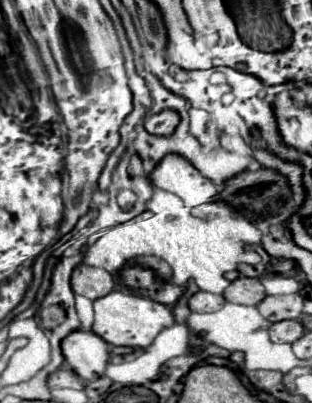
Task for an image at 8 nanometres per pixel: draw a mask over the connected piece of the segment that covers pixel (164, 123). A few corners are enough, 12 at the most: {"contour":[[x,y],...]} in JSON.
{"contour":[[162,111],[144,121],[150,135],[172,135],[180,117]]}

